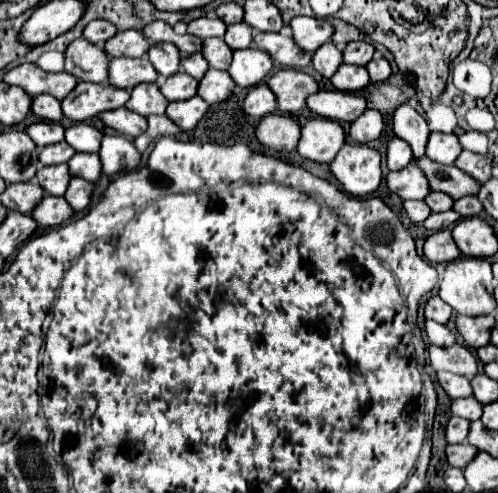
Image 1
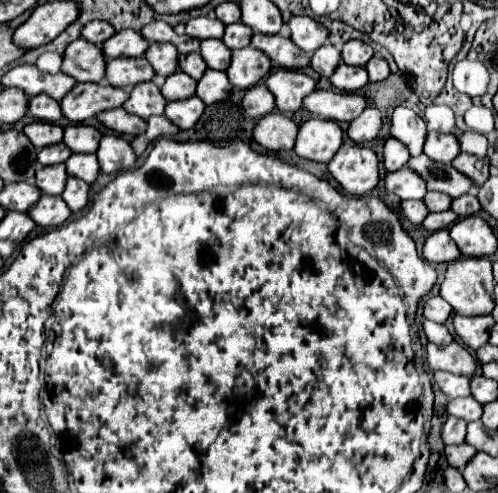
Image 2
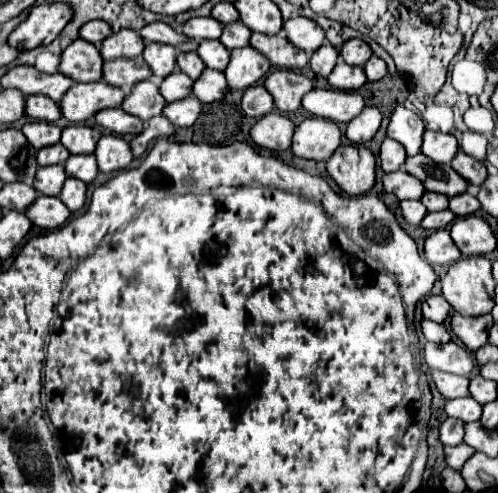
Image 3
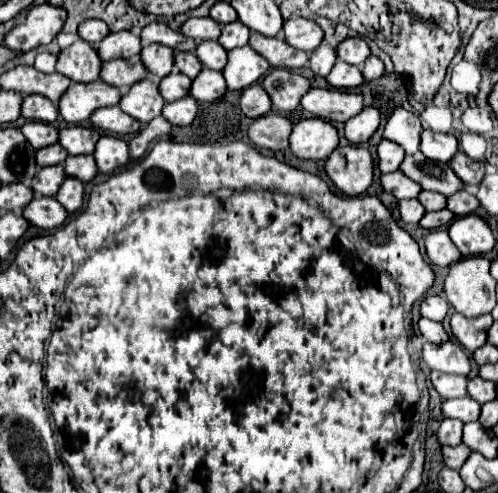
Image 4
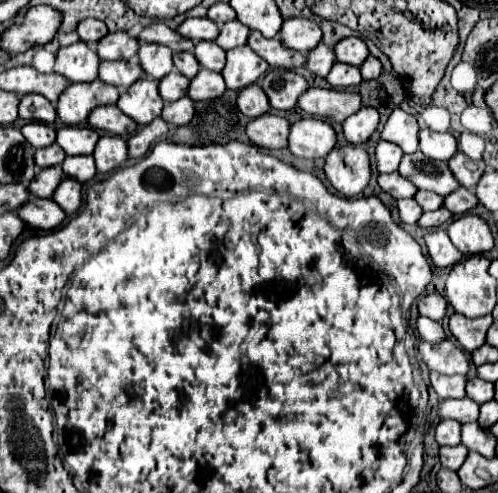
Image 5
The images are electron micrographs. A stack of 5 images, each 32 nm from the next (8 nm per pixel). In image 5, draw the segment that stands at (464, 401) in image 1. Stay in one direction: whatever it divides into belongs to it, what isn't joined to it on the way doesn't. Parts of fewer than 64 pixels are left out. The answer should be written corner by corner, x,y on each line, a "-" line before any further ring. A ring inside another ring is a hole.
468,396
460,398
460,400
442,400
440,402
442,418
452,418
452,420
458,420
464,424
464,422
478,420
478,414
480,414
480,406
474,400
470,400

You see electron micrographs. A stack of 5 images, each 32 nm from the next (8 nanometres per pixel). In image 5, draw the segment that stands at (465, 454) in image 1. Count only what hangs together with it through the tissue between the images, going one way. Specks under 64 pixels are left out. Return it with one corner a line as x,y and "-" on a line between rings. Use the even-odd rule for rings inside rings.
458,444
458,446
442,446
440,448
440,462
444,468
450,468
450,470
458,470
460,464
464,464
468,456
468,448
464,448
464,444

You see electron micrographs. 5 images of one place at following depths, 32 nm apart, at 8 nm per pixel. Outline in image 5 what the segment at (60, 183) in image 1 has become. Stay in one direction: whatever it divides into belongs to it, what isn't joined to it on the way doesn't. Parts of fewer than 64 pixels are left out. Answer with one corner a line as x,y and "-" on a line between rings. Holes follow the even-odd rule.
60,166
56,168
42,168
34,180
30,182
30,192
40,198
50,198
56,192
56,186
64,178
64,172

